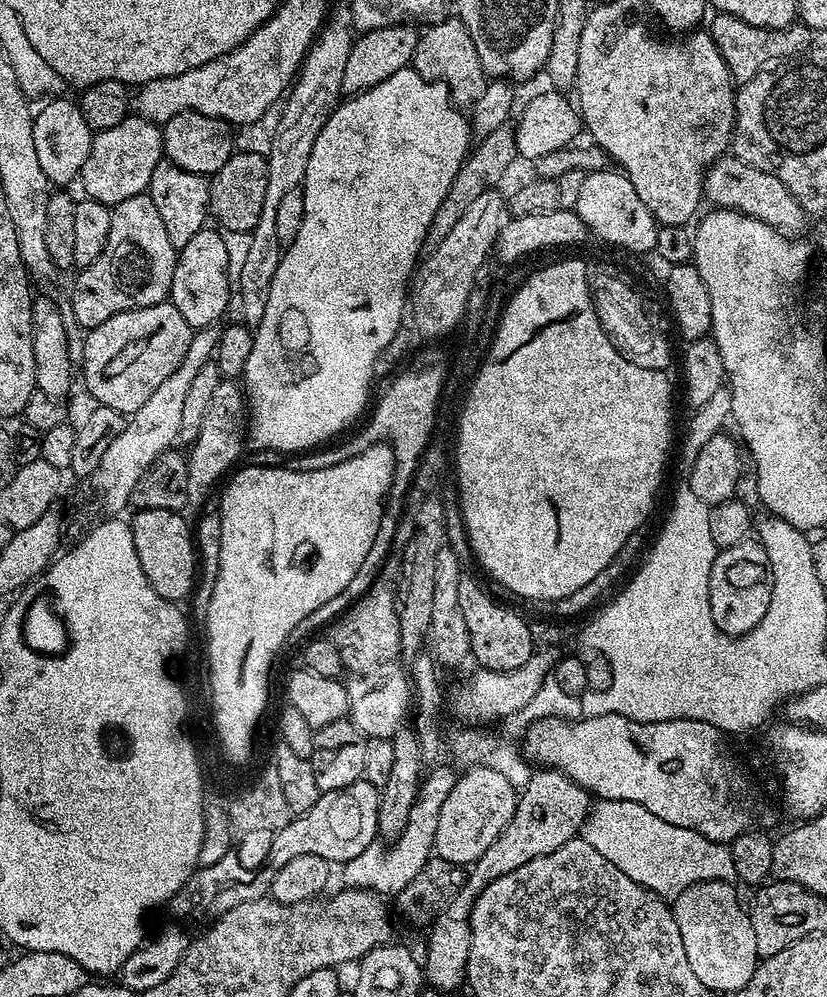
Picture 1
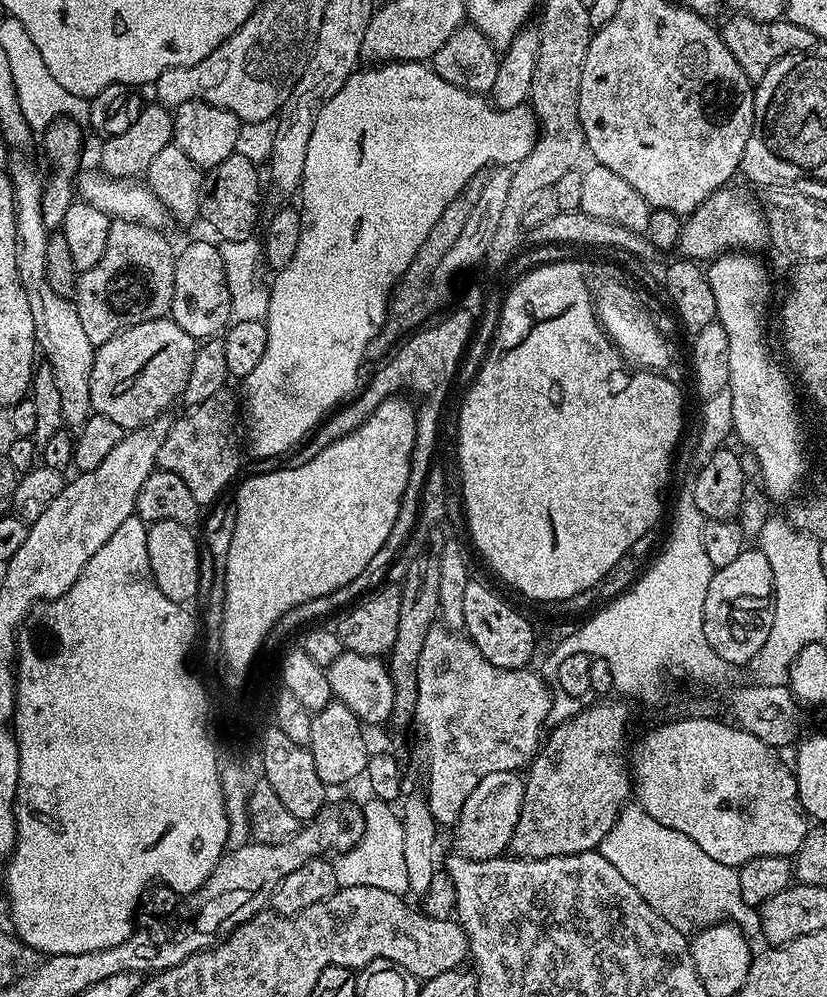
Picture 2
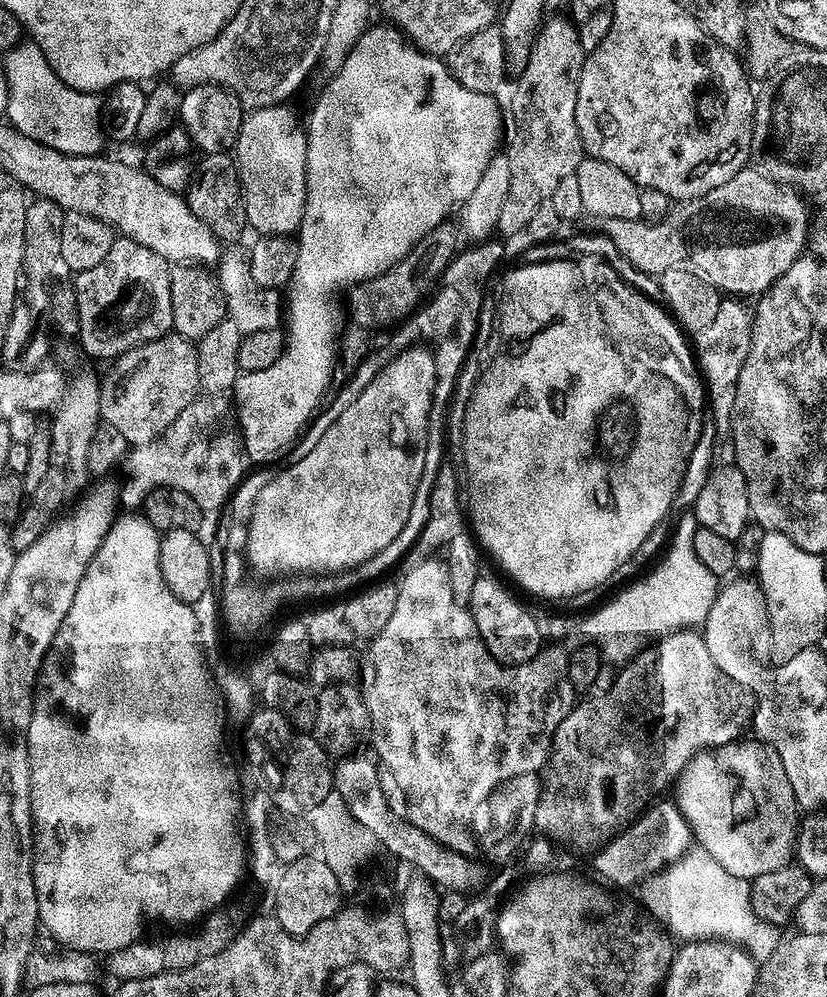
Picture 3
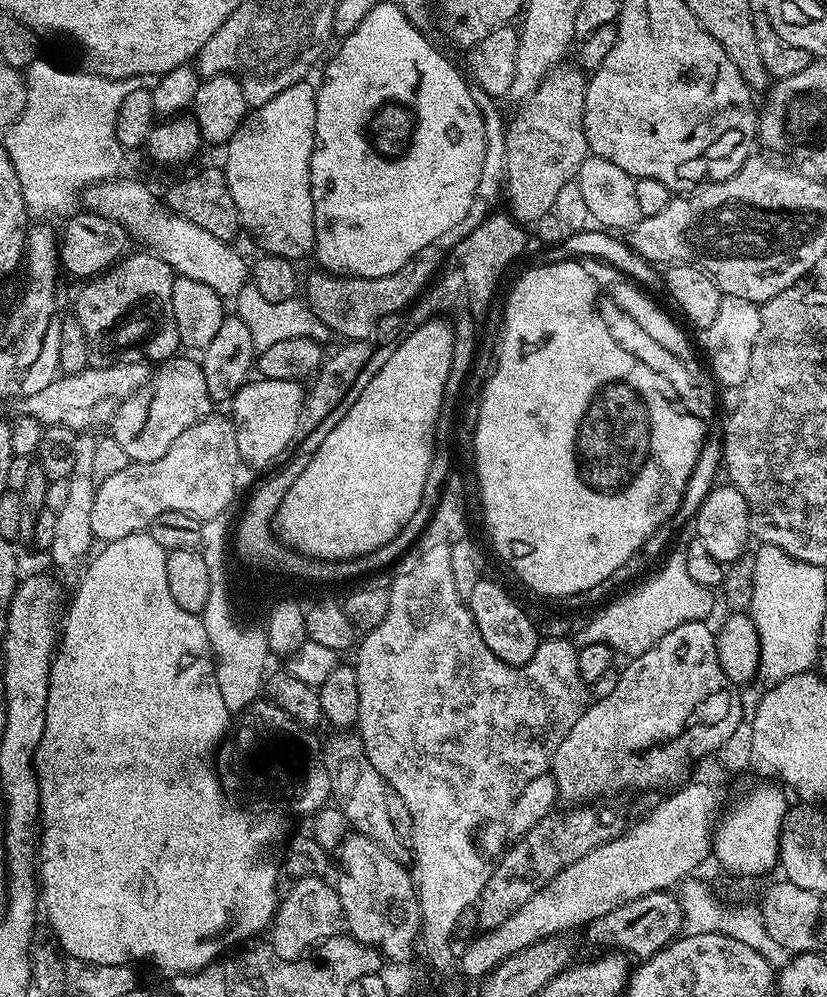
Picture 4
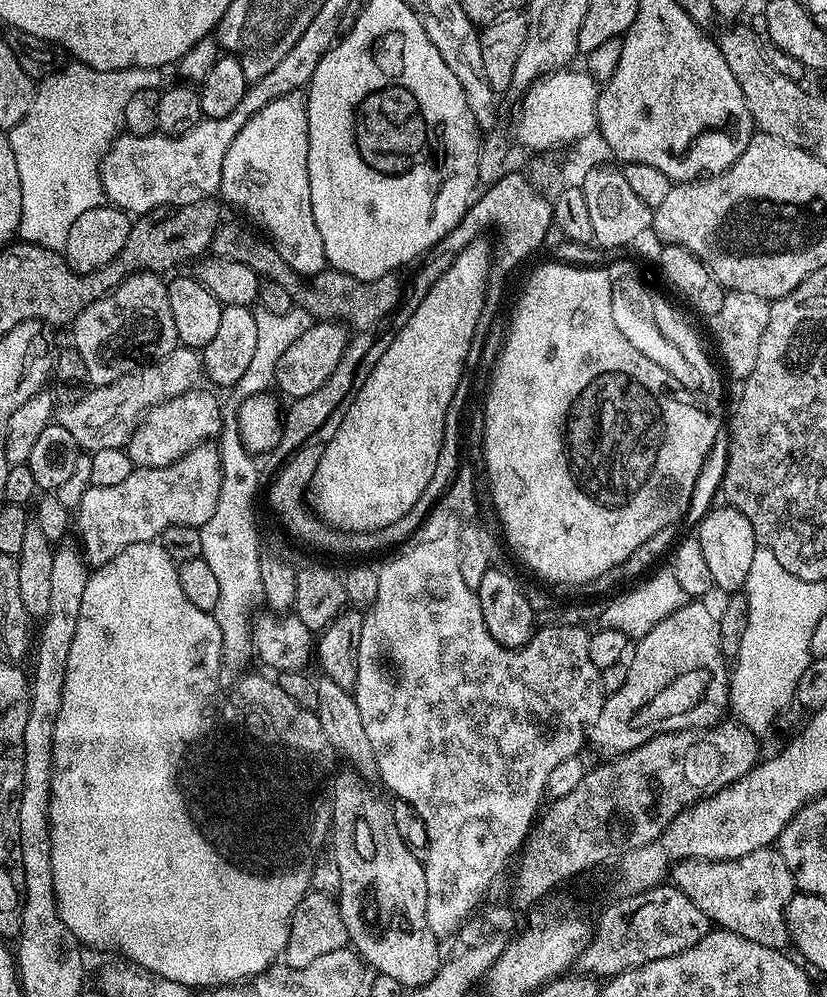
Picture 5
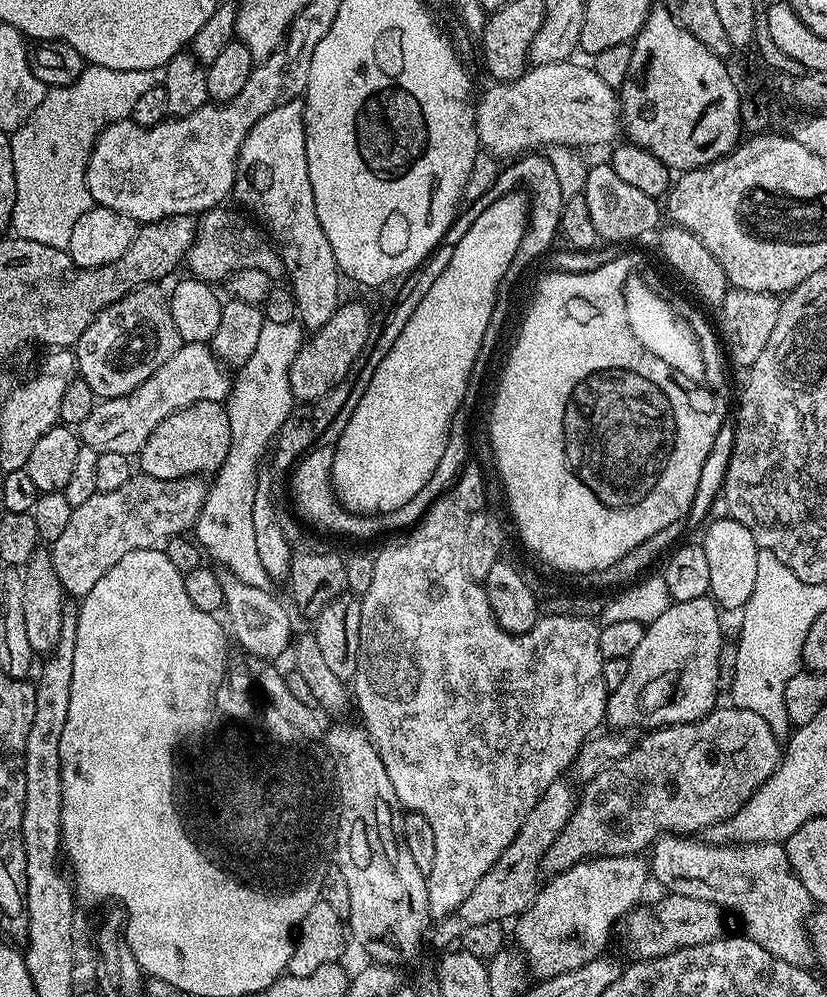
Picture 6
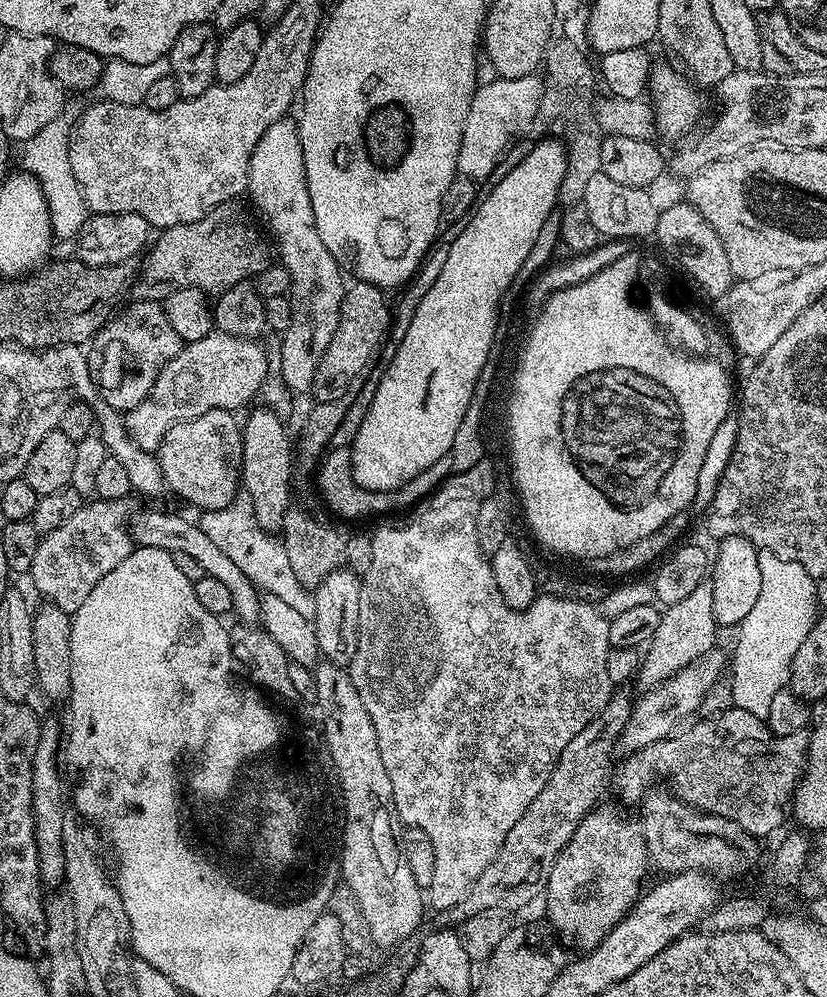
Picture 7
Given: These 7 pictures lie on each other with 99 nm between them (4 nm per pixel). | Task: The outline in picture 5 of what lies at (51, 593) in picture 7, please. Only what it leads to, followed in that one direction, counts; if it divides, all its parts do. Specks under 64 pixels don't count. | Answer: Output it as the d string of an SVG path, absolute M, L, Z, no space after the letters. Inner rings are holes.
M205 442L197 445L196 448L191 448L181 460L175 460L170 466L136 468L130 474L130 478L118 482L118 486L105 488L89 486L86 494L82 494L79 508L74 512L74 528L80 531L81 542L79 543L89 565L99 566L110 562L131 544L155 541L170 526L186 526L199 530L206 522L210 522L210 514L214 514L214 506L218 506L221 486L220 449L212 442Z

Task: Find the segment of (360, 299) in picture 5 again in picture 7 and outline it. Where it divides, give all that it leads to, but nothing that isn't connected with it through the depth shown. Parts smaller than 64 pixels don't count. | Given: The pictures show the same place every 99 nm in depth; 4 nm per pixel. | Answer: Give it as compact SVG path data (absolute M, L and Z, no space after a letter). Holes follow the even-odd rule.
M229 202L194 222L163 229L157 235L160 237L151 241L143 257L144 265L139 265L131 295L138 300L163 302L174 290L197 288L215 298L267 268L268 248L251 218L238 205Z

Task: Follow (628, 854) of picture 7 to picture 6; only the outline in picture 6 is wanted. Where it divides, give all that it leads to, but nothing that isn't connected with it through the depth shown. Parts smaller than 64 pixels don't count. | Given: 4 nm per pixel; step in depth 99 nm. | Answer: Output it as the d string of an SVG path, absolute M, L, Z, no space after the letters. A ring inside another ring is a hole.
M640 854L635 856L593 856L590 860L578 862L574 866L570 866L568 870L562 870L561 872L555 873L551 878L545 879L536 893L534 902L525 912L515 917L514 920L514 925L516 924L517 944L515 944L515 947L518 949L520 955L523 956L524 963L527 965L529 973L531 973L537 981L549 980L558 974L566 974L570 970L578 970L590 962L599 960L601 956L605 955L607 948L604 947L607 946L608 939L610 939L611 936L613 939L614 929L619 925L620 921L624 919L624 915L627 914L627 912L631 912L633 908L637 907L637 905L645 899L644 887L646 887L647 884L650 884L650 868L646 863L645 857Z

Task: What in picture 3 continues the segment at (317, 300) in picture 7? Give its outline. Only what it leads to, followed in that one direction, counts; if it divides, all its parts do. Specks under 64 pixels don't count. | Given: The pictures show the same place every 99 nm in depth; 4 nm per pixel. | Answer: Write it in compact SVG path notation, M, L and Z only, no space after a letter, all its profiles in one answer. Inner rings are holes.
M277 106L274 108L257 108L249 111L245 115L242 126L240 127L240 137L236 139L236 146L234 149L234 159L236 161L236 167L240 174L240 189L244 195L244 213L248 219L247 227L256 231L256 234L260 236L288 236L295 233L300 227L302 222L302 216L304 214L304 207L306 206L306 150L308 149L307 135L302 131L302 126L296 122L292 112L288 109L288 106Z

